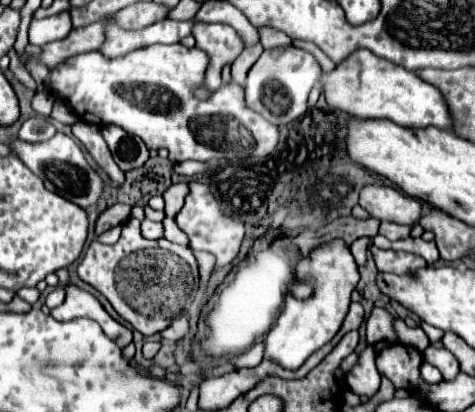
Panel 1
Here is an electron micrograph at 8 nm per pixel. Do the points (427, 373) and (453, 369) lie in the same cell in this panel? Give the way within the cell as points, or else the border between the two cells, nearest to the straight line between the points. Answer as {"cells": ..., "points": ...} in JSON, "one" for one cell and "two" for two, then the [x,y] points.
{"cells":"two","points":[[423,361],[430,363],[431,365],[434,365],[439,371],[441,371],[443,381]]}

